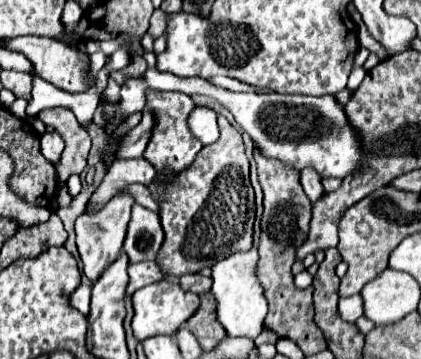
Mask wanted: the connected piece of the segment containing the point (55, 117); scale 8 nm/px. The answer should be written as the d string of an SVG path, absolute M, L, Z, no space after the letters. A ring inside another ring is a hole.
M51 107L51 109L43 109L39 111L39 119L53 127L65 141L65 151L59 159L59 163L55 165L57 169L57 177L59 181L67 181L71 173L81 173L87 165L87 153L91 149L91 137L87 133L87 129L83 129L75 115L65 109L65 107Z

